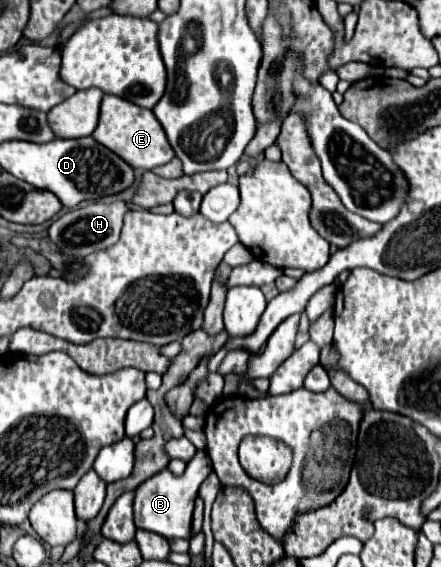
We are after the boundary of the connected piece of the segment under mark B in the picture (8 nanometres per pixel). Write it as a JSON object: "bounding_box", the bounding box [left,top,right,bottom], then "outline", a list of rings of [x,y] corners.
{"bounding_box":[134,450,212,540],"outline":[[[198,450],[196,456],[188,462],[186,472],[182,476],[172,476],[172,472],[162,470],[142,482],[136,490],[134,498],[134,522],[138,528],[156,532],[168,540],[172,538],[192,538],[192,512],[194,512],[194,500],[198,496],[198,488],[204,482],[204,478],[212,472],[210,458],[204,450]]]}

